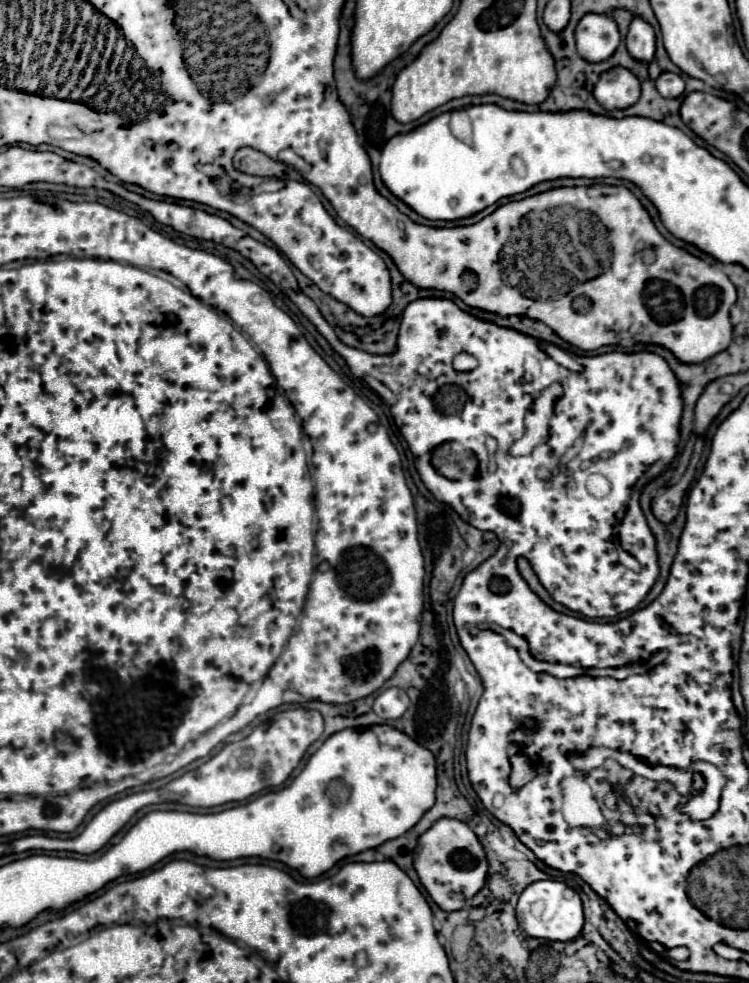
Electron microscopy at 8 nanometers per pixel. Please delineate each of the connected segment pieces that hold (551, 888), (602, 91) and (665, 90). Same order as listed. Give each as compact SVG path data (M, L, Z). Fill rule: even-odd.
M557 880L533 882L519 896L517 922L527 936L567 942L567 940L577 938L583 930L583 922L585 922L583 920L583 902L581 902L579 894L563 882L557 882Z
M613 68L601 74L593 94L605 110L623 110L639 100L641 88L629 70Z
M663 72L659 78L657 78L657 90L663 98L679 98L685 90L685 82L681 76L677 74L671 74L671 72Z

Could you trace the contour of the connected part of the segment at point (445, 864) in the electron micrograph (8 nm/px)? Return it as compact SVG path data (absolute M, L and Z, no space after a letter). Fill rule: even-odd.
M441 818L437 820L425 834L419 836L417 842L417 850L415 850L415 870L419 874L421 884L425 886L427 894L431 896L431 900L445 912L453 912L453 910L461 910L465 906L465 900L473 898L485 884L487 878L487 858L485 852L475 836L475 832L461 820L453 820L453 818Z

